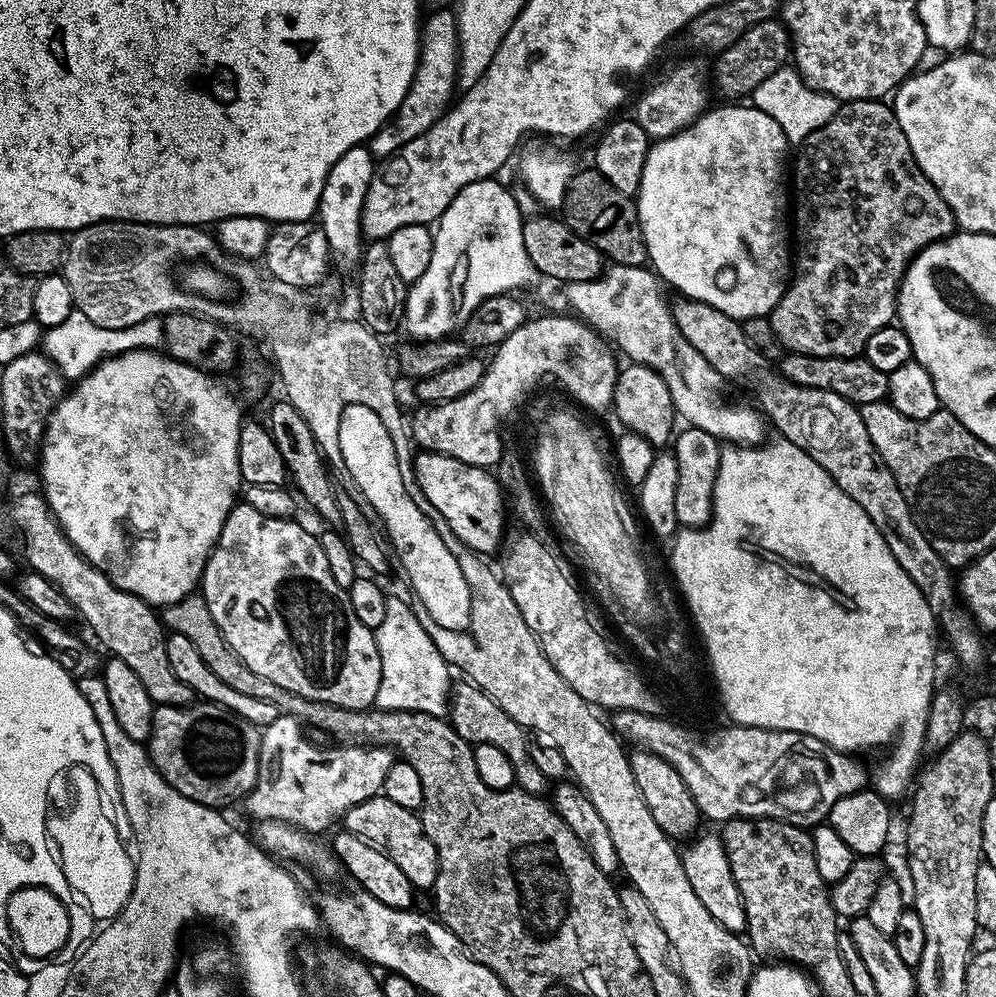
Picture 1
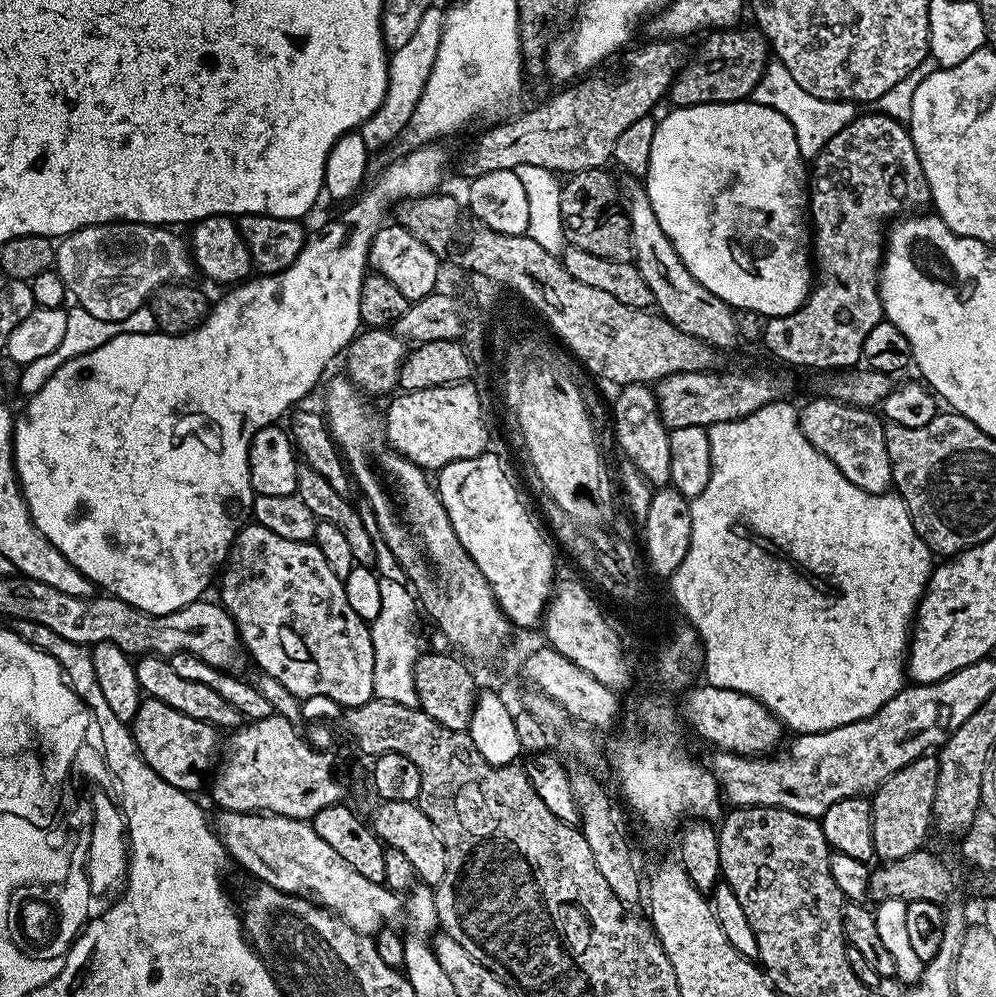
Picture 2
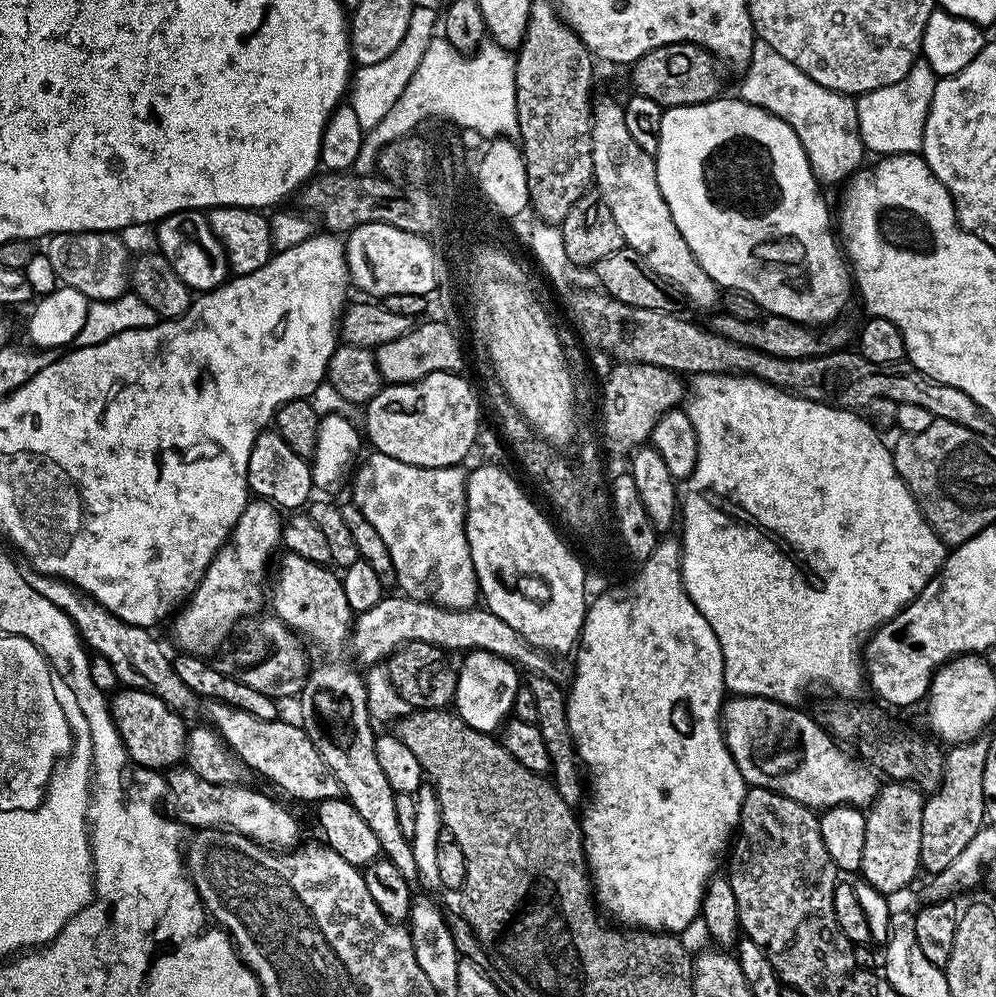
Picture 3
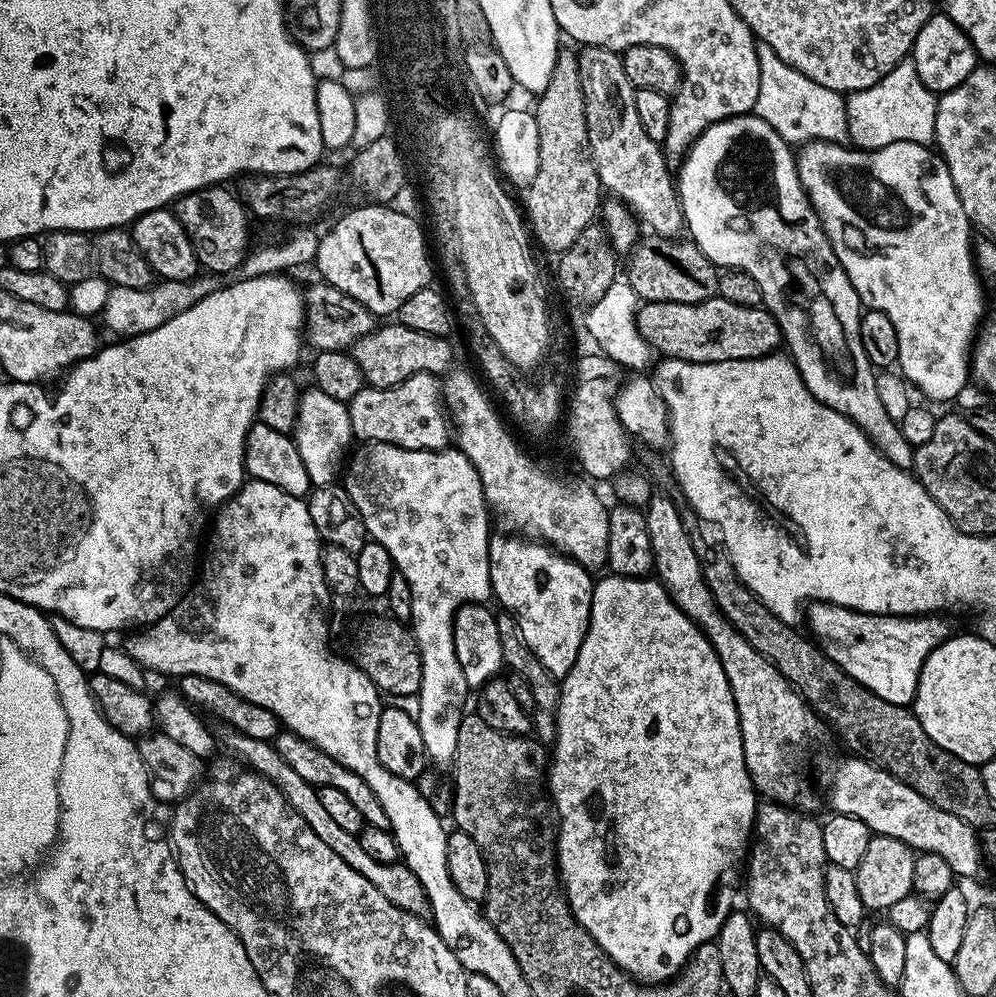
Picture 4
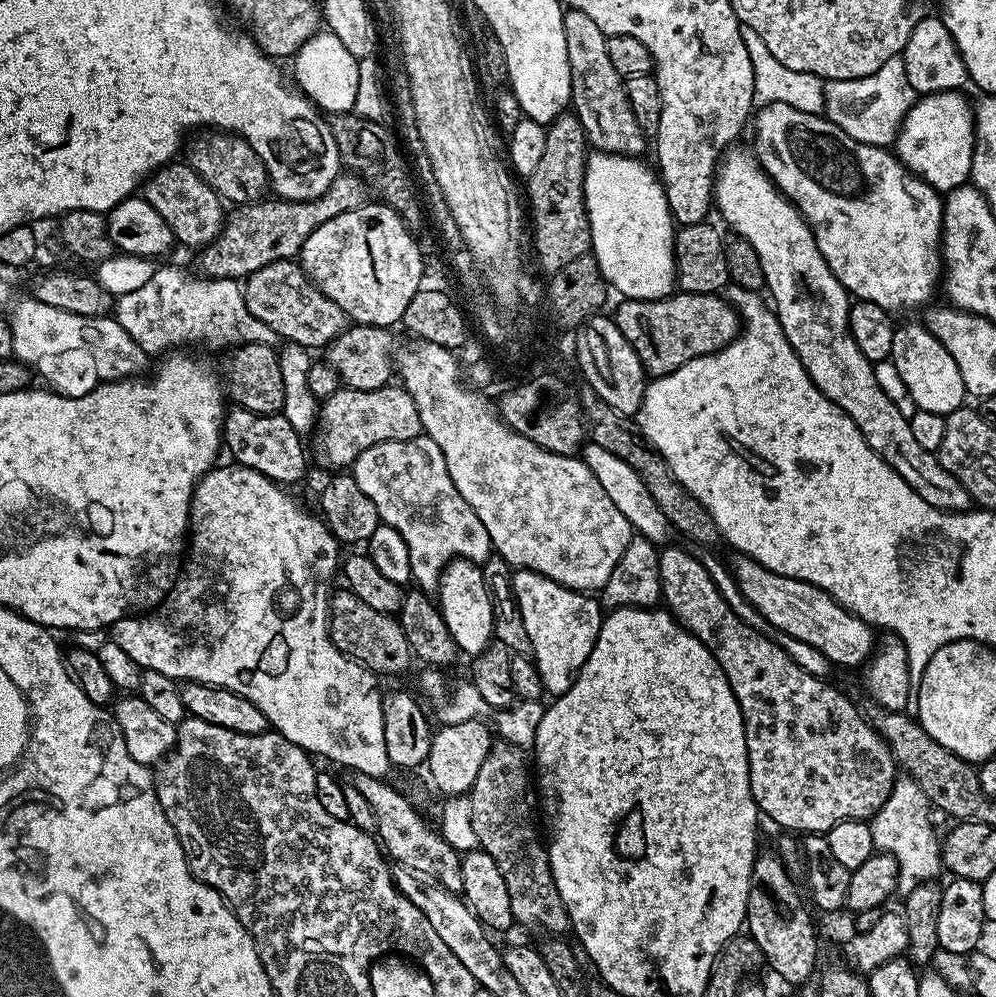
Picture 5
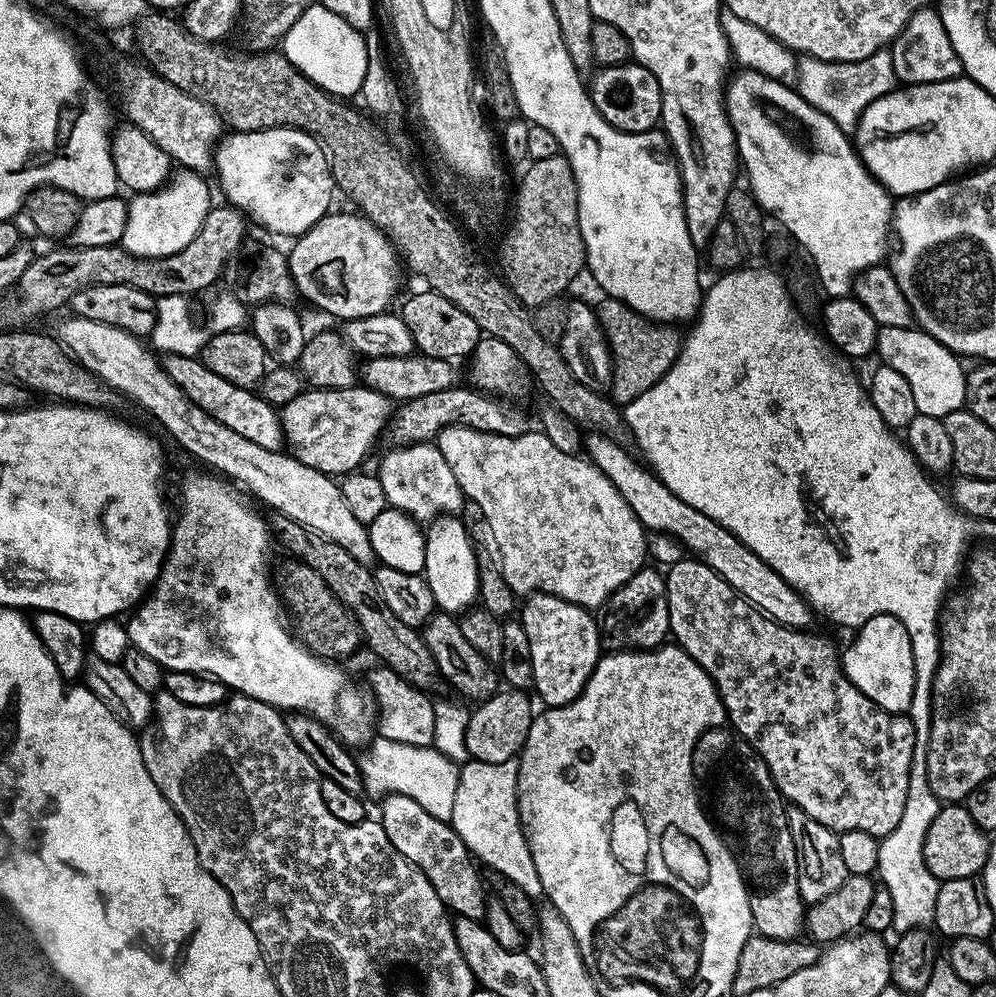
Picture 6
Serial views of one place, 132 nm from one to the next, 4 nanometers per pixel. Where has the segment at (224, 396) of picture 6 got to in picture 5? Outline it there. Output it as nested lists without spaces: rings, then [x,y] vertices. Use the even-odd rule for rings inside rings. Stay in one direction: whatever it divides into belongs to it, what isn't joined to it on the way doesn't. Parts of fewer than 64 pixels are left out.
[[[235,406],[227,409],[222,444],[226,452],[232,455],[229,457],[250,470],[258,470],[258,474],[275,480],[281,486],[298,483],[308,468],[308,460],[304,457],[304,444],[300,440],[303,440],[301,433],[296,432],[282,414],[254,414],[250,410]]]

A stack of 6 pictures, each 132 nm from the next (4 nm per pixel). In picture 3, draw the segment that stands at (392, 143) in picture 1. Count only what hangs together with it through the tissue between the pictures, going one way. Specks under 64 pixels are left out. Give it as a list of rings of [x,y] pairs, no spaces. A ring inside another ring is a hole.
[[[413,7],[410,26],[406,26],[406,38],[398,42],[397,48],[387,58],[382,58],[382,62],[362,64],[355,69],[350,80],[350,107],[358,118],[358,126],[365,130],[373,128],[382,122],[382,118],[386,118],[386,114],[390,114],[390,109],[394,107],[394,102],[398,102],[402,90],[406,90],[406,82],[414,78],[414,70],[418,70],[418,62],[422,62],[422,54],[426,54],[426,46],[430,46],[437,28],[438,14],[436,18],[434,9]]]

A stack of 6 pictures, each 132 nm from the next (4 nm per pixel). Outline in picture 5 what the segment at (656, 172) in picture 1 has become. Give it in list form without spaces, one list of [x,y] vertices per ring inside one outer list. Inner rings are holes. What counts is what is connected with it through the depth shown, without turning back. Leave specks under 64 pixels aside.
[[[740,147],[729,148],[716,170],[714,208],[717,213],[720,211],[721,218],[733,228],[731,231],[735,235],[754,246],[758,262],[762,262],[766,292],[774,305],[776,317],[780,320],[790,346],[794,346],[802,366],[808,371],[808,377],[812,379],[814,386],[818,386],[822,395],[830,398],[830,402],[837,404],[852,419],[854,426],[858,426],[862,438],[866,438],[866,446],[870,446],[870,450],[874,450],[874,454],[878,454],[882,462],[891,466],[904,479],[906,486],[914,490],[914,494],[926,498],[930,506],[943,512],[969,511],[973,503],[962,482],[958,482],[954,474],[950,474],[941,466],[940,457],[935,451],[922,447],[914,439],[914,434],[910,434],[908,418],[902,416],[898,407],[894,406],[885,391],[878,386],[873,365],[866,358],[866,354],[858,350],[858,342],[854,342],[848,325],[850,293],[844,289],[842,282],[838,282],[826,258],[822,258],[822,250],[818,250],[818,242],[814,238],[812,227],[804,221],[800,211],[780,193],[771,176],[764,173],[755,151],[751,147]]]

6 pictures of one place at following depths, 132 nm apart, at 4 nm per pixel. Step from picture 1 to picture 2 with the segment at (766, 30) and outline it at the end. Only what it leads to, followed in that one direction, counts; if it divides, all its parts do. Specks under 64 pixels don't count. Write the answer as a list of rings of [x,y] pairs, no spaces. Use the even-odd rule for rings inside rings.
[[[755,26],[727,30],[716,30],[693,56],[680,65],[680,73],[672,79],[667,99],[678,108],[702,106],[703,104],[734,104],[737,100],[748,100],[754,86],[762,78],[770,62],[770,49],[764,33]]]

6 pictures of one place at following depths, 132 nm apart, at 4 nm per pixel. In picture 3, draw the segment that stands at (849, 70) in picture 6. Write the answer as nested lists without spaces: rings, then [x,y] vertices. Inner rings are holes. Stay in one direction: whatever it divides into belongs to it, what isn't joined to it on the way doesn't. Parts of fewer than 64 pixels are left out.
[[[920,58],[908,71],[906,78],[878,90],[859,93],[855,97],[858,130],[869,153],[880,152],[876,154],[885,157],[907,152],[919,153],[923,149],[926,114],[934,98],[937,79],[935,70],[927,60]]]

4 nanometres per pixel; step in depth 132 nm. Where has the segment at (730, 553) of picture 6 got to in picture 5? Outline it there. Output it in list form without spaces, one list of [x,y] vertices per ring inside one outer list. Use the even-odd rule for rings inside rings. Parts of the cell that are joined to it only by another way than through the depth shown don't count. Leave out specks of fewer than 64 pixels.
[[[733,555],[730,572],[735,577],[741,594],[748,600],[748,608],[756,611],[777,632],[785,632],[792,638],[801,639],[816,650],[820,650],[833,665],[845,664],[852,668],[855,664],[863,665],[874,651],[874,629],[865,624],[855,612],[848,611],[838,603],[829,592],[766,570],[749,556]]]

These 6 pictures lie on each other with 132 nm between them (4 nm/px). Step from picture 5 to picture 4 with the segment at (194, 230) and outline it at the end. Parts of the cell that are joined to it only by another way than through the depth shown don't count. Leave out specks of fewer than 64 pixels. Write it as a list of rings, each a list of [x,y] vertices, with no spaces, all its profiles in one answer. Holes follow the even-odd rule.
[[[213,186],[205,188],[202,195],[199,192],[190,192],[187,196],[181,196],[174,204],[178,222],[182,222],[196,251],[199,267],[210,272],[228,272],[240,267],[250,248],[249,209],[235,191],[227,192],[226,189],[224,186]]]

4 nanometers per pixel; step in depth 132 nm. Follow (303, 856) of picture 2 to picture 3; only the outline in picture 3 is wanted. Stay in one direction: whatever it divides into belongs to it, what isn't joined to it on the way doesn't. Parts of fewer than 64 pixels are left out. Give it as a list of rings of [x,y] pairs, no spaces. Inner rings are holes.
[[[186,766],[169,768],[166,772],[166,792],[180,809],[174,813],[175,819],[189,829],[222,828],[249,836],[257,844],[273,850],[288,850],[299,834],[300,828],[296,820],[276,801],[271,800],[264,792],[255,792],[252,788],[244,788],[243,783],[215,784],[198,778],[194,770]]]

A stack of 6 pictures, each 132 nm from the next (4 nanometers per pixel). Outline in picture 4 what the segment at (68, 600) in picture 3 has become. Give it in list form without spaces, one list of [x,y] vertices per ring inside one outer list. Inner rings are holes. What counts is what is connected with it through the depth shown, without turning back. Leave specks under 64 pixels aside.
[[[231,730],[225,731],[225,733],[224,740],[222,736],[223,747],[225,744],[230,751],[237,752],[249,764],[245,765],[251,771],[268,777],[280,789],[281,794],[288,799],[289,806],[306,822],[306,826],[310,826],[310,830],[314,830],[314,834],[318,834],[318,838],[322,838],[322,842],[326,842],[326,846],[330,846],[334,850],[334,854],[338,854],[338,858],[342,858],[342,862],[346,862],[346,866],[361,872],[394,906],[398,906],[411,916],[423,917],[425,915],[428,908],[428,895],[422,888],[422,882],[418,882],[418,878],[414,878],[411,870],[405,868],[400,862],[383,864],[370,858],[370,854],[366,854],[366,850],[362,850],[359,835],[342,830],[342,826],[338,826],[338,822],[334,822],[334,818],[330,818],[330,813],[322,806],[316,785],[298,778],[298,774],[294,774],[294,770],[290,770],[288,763],[276,753],[275,747],[269,741],[250,738],[246,734]]]

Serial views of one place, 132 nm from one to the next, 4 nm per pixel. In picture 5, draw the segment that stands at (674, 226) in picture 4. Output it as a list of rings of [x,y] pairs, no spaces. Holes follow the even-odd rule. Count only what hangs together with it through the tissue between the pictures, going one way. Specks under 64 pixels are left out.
[[[573,8],[564,13],[564,33],[572,83],[570,108],[582,122],[589,145],[598,152],[639,157],[646,134],[638,126],[638,118],[634,118],[634,110],[624,89],[625,77],[620,76],[610,62],[610,54],[606,51],[608,37],[598,30],[597,24],[586,18],[586,14]]]

